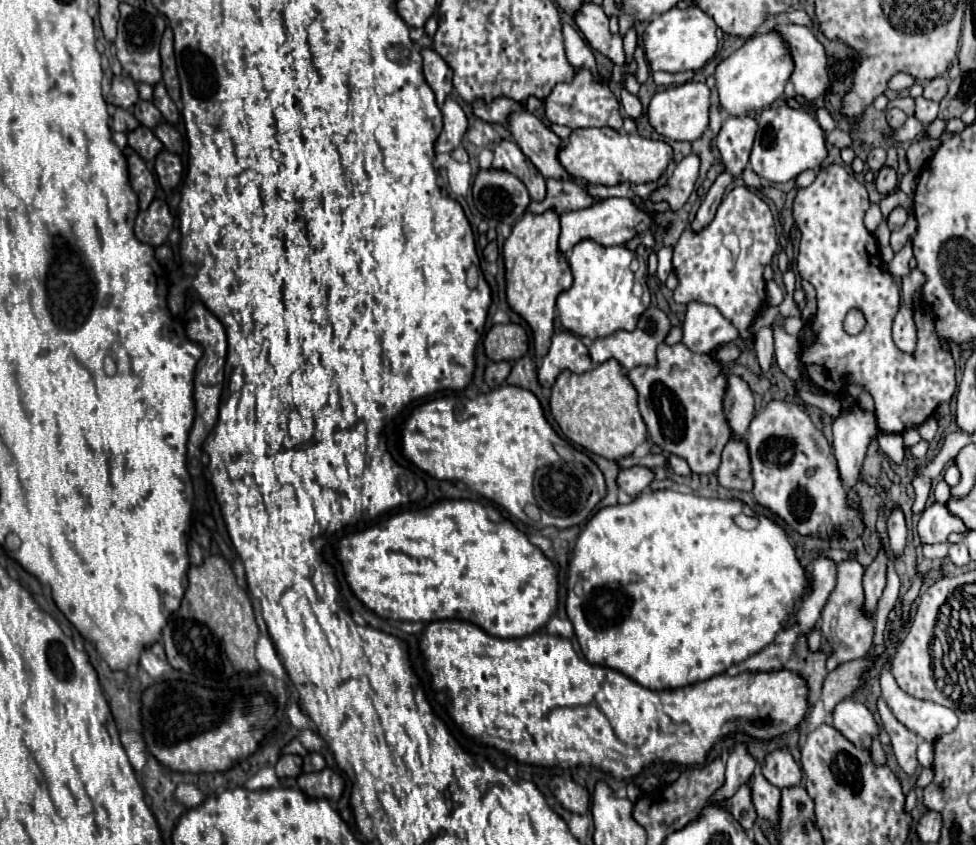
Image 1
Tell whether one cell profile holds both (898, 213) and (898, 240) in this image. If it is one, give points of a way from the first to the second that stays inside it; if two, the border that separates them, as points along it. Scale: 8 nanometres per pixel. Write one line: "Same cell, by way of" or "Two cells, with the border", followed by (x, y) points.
Two cells, with the border (890, 232), (896, 232), (905, 225), (905, 222), (908, 220), (909, 217), (909, 212)

